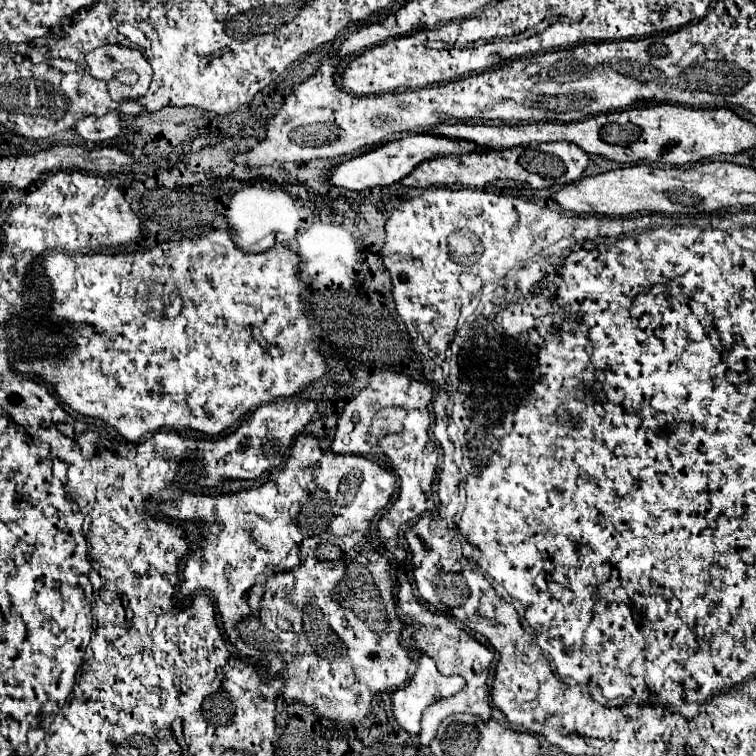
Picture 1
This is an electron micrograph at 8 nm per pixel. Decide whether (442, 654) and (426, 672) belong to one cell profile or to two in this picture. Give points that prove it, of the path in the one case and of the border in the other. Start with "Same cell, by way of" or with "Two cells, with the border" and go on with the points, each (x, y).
Two cells, with the border (460, 676), (442, 675), (440, 671), (437, 670), (436, 664), (433, 662), (433, 659), (429, 658), (428, 655), (423, 654)

